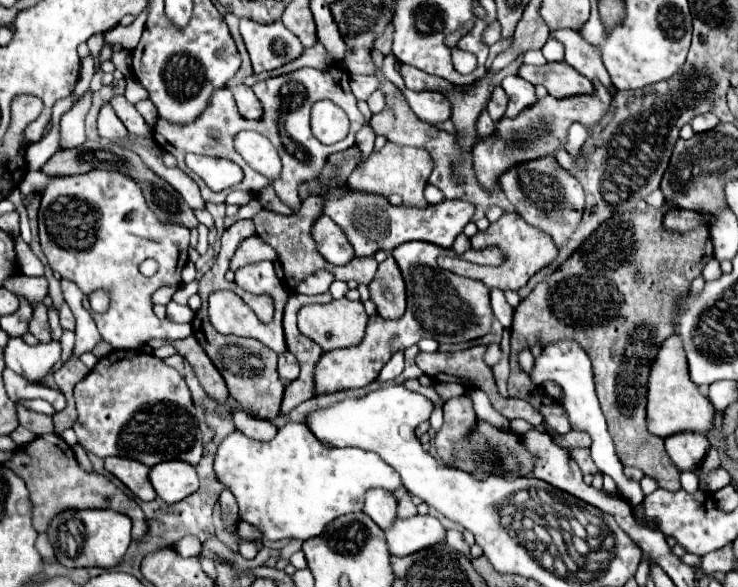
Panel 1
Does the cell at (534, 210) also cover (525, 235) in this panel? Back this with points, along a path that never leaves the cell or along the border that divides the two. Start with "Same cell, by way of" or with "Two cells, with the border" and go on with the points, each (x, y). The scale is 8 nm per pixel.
Two cells, with the border (512, 209), (518, 213), (518, 216), (524, 222), (549, 235), (559, 249)

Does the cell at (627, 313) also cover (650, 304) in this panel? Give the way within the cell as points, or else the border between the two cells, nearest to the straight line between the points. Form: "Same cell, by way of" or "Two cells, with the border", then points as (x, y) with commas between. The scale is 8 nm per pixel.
Same cell, by way of (638, 301)

